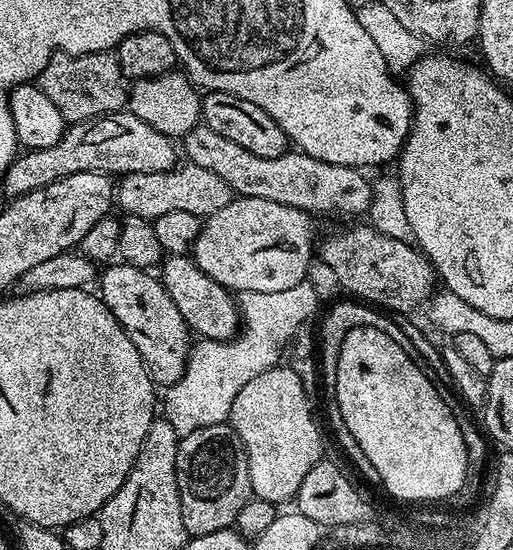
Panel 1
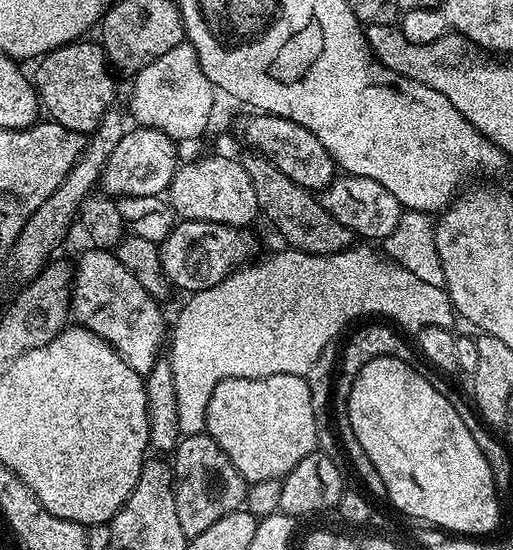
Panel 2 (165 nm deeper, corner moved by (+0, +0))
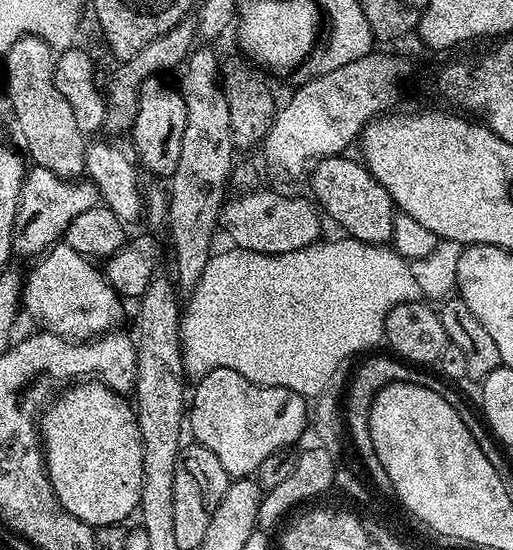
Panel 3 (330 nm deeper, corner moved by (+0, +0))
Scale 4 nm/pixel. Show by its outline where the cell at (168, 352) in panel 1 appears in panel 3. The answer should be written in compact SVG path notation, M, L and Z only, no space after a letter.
M57 242L36 262L22 280L22 308L40 320L39 327L43 331L79 342L121 327L120 319L124 316L124 308L120 305L122 297L112 288L103 271L92 265L95 263L89 257Z

